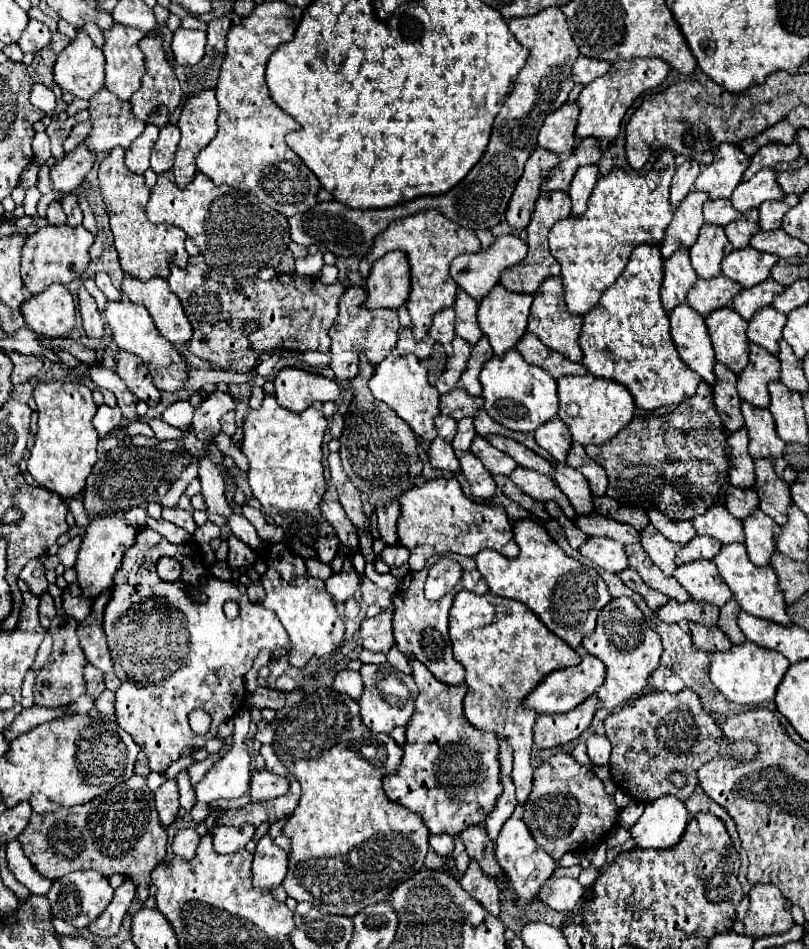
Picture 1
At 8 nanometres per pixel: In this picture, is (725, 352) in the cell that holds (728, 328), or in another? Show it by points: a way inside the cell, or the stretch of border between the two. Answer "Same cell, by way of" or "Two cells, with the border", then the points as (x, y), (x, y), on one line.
Same cell, by way of (721, 339)

